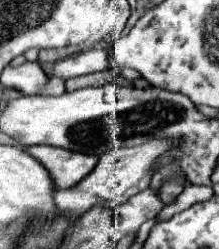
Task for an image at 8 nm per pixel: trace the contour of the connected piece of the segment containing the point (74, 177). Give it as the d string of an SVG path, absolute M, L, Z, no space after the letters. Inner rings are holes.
M29 146L27 152L49 170L55 186L61 190L79 184L95 168L99 160L93 154L69 152L65 148L53 146Z

